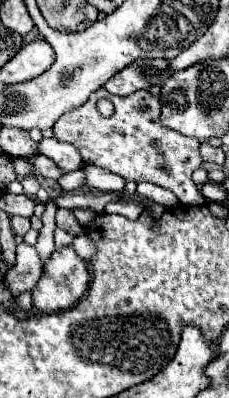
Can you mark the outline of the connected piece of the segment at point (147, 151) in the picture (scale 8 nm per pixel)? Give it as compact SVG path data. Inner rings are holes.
M99 88L89 96L89 100L77 108L65 112L53 126L55 138L71 142L83 156L83 160L93 162L95 166L107 168L113 174L123 176L133 182L151 182L161 188L171 190L183 206L203 205L205 198L199 194L195 182L191 180L193 170L201 166L199 140L185 138L179 132L167 130L159 122L161 104L159 98L151 96L149 90L133 92L131 96L119 98L109 94L105 88ZM107 98L115 104L115 114L103 118L97 112L97 100Z

